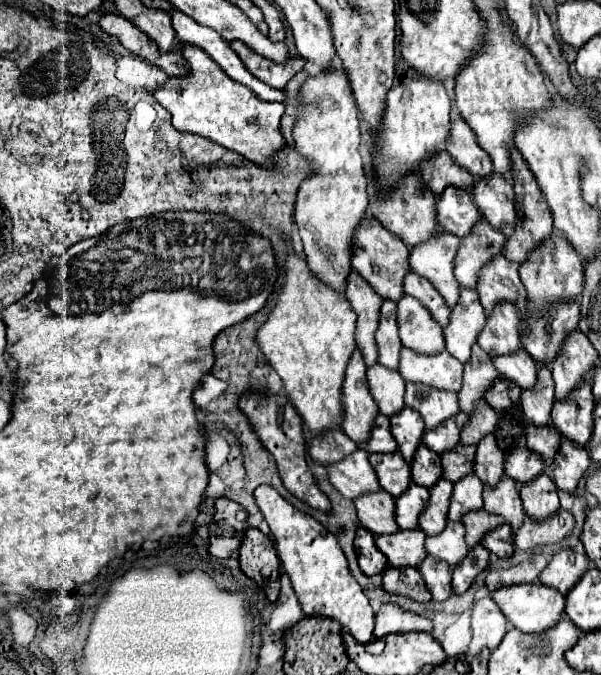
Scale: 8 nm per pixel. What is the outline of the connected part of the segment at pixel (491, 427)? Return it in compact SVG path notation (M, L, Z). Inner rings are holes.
M482 400L476 408L476 412L470 416L468 426L464 426L464 430L460 432L460 442L464 446L476 446L480 442L480 438L494 434L498 430L498 414Z

